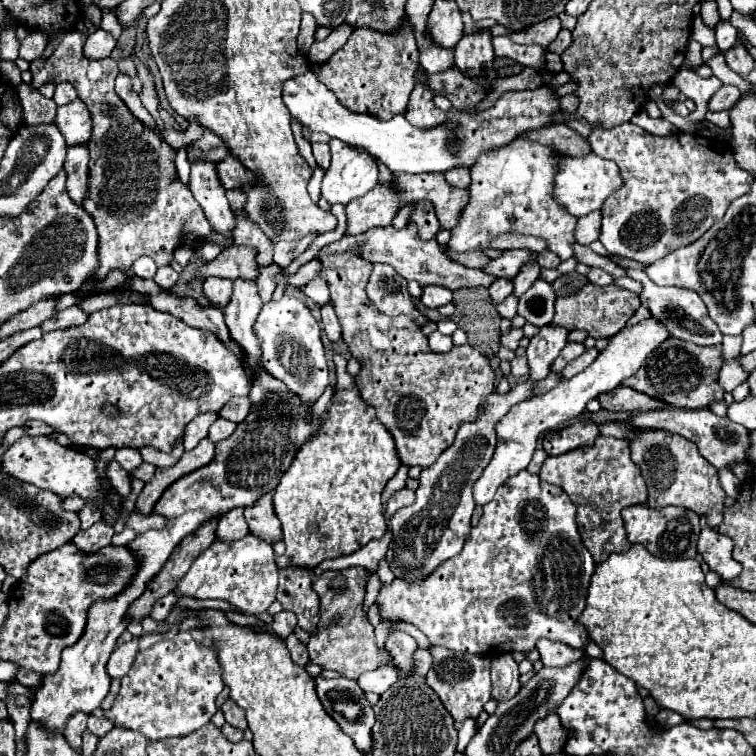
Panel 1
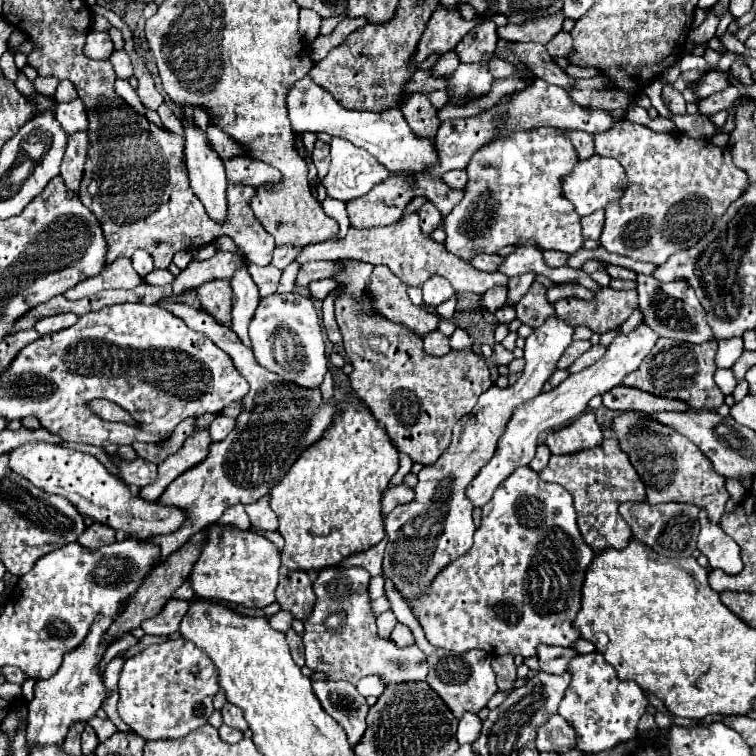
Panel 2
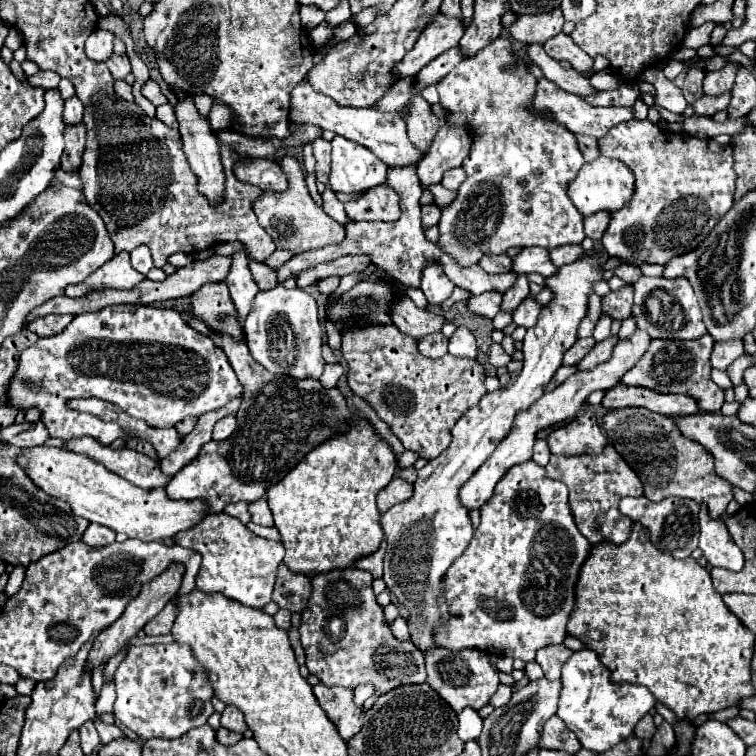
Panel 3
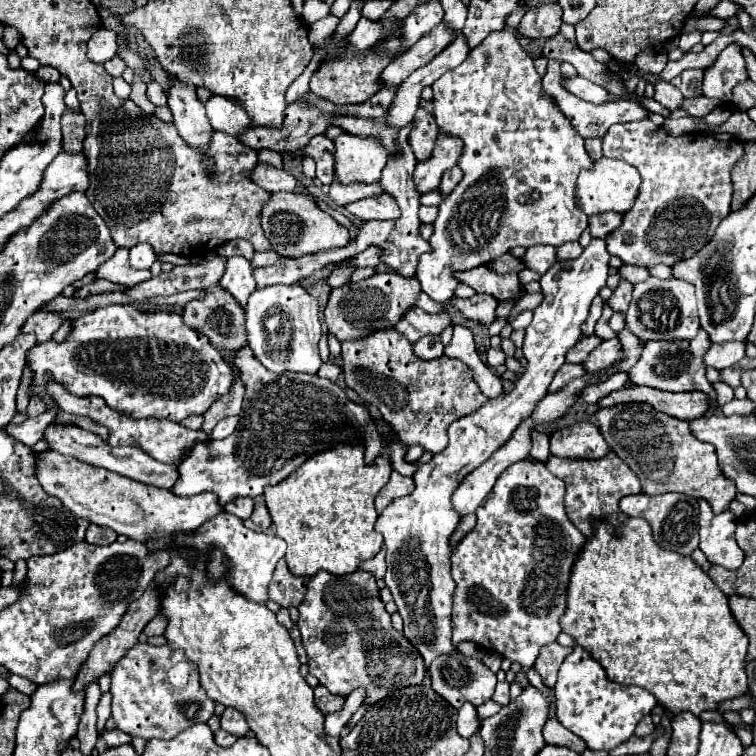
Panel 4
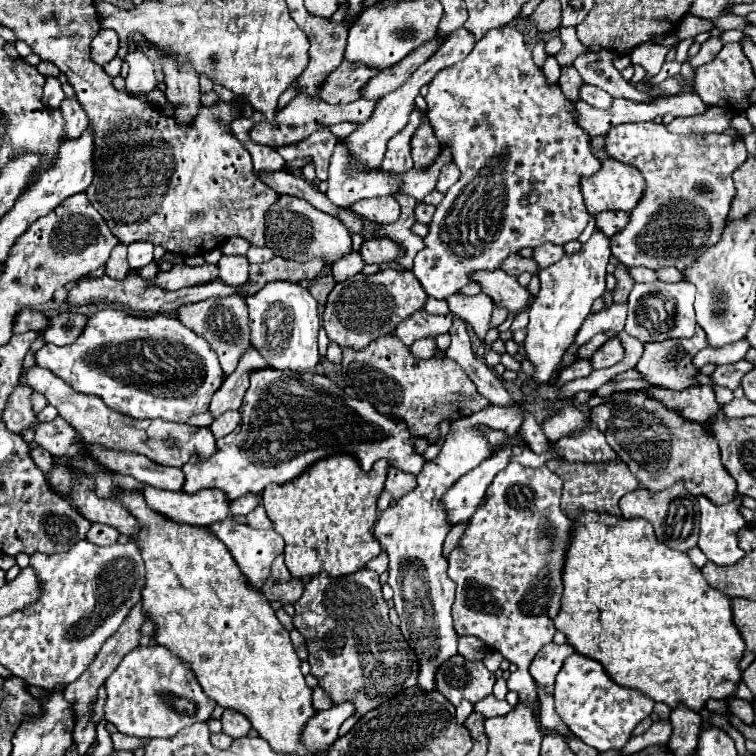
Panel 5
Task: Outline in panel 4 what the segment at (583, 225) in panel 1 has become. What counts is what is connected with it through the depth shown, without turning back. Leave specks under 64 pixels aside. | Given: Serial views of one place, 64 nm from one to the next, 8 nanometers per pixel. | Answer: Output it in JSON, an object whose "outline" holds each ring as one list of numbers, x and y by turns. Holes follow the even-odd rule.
{"outline":[[602,212,588,218,590,234,596,238,606,238,610,232,614,232,622,224,622,214,618,212]]}

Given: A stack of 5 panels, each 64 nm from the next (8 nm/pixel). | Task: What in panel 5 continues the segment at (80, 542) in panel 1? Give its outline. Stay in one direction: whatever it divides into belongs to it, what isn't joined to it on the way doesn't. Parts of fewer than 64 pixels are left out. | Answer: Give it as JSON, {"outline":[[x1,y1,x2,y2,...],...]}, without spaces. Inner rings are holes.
{"outline":[[94,524,90,530,88,530,88,540,92,544,98,544,98,546,112,546,116,540,118,540,118,530,114,530,112,526,104,526,104,524]]}

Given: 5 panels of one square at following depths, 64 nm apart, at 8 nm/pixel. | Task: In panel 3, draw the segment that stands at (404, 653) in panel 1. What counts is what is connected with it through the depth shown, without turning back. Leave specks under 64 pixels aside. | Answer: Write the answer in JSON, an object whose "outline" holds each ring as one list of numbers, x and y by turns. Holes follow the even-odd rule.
{"outline":[[398,616,398,618,390,624,390,628,392,628,392,632,394,632,394,636,396,636,398,640,408,640,408,638,410,638,410,634,408,634,408,626,406,626,406,620,404,620,402,616]]}

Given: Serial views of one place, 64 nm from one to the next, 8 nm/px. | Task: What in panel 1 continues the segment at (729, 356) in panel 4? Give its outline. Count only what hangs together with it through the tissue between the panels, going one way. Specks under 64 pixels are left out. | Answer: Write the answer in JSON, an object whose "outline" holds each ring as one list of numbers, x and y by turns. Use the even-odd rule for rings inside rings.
{"outline":[[730,336,722,340,722,362,736,360,740,356,740,346,742,346,742,336]]}

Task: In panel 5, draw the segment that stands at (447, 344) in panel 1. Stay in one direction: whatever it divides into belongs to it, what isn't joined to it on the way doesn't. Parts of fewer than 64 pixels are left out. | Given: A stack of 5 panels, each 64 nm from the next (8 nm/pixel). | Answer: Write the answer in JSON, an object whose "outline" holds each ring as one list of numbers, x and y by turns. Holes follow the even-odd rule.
{"outline":[[422,338,410,346,410,352,416,358,432,358,432,354,436,352,436,342,434,338]]}

